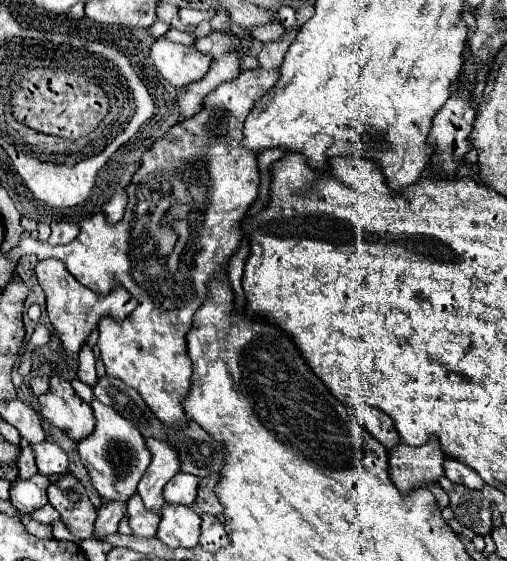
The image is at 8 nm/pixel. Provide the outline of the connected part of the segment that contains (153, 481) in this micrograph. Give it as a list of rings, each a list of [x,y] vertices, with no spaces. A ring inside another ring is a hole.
[[[146,438],[146,444],[152,452],[152,462],[138,484],[138,494],[150,512],[160,514],[160,508],[166,504],[162,490],[168,484],[168,480],[180,472],[180,460],[174,448],[166,442]]]

